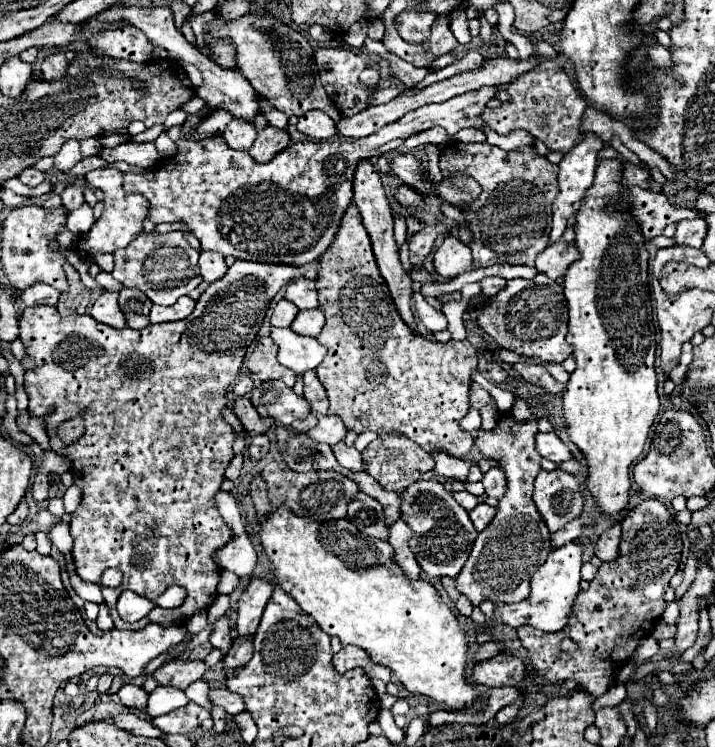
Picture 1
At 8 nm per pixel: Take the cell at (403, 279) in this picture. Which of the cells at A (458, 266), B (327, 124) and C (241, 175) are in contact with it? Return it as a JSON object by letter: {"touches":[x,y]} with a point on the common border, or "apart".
{"A":"apart","B":"apart","C":{"touches":[353,177]}}

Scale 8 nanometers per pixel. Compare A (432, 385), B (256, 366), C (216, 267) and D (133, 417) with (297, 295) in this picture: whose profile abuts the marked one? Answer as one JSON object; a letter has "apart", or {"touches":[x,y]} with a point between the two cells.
{"A":{"touches":[316,294]},"B":"apart","C":"apart","D":{"touches":[288,284]}}

